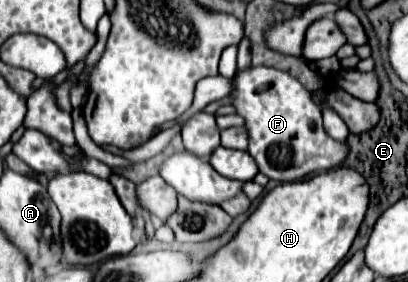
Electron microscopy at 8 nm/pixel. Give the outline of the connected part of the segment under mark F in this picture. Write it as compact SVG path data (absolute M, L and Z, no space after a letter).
M268 66L238 70L232 80L230 98L236 114L244 118L244 128L248 132L248 154L256 160L260 172L270 180L304 180L308 174L338 168L348 158L346 140L340 142L326 136L320 108L314 104L312 94L292 74Z

